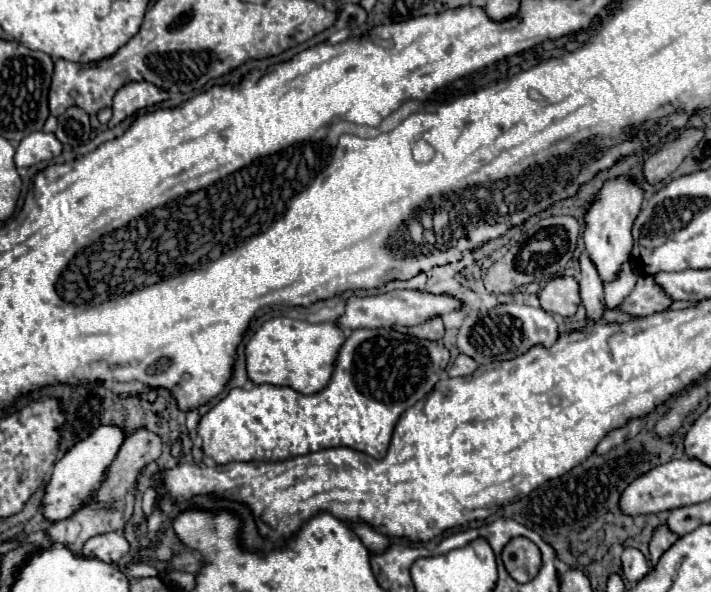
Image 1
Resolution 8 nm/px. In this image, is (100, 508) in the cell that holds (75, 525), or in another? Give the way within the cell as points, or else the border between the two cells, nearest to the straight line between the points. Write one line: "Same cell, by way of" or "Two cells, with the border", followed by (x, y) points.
Same cell, by way of (74, 523)

